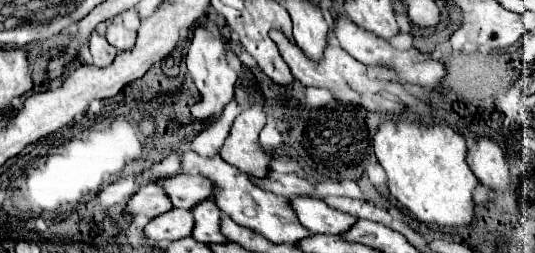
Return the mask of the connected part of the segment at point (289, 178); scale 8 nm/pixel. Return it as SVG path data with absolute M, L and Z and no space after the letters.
M270 169L266 177L250 177L258 187L272 191L274 195L292 197L292 195L312 195L312 185L306 179L300 179L296 173L278 173Z

